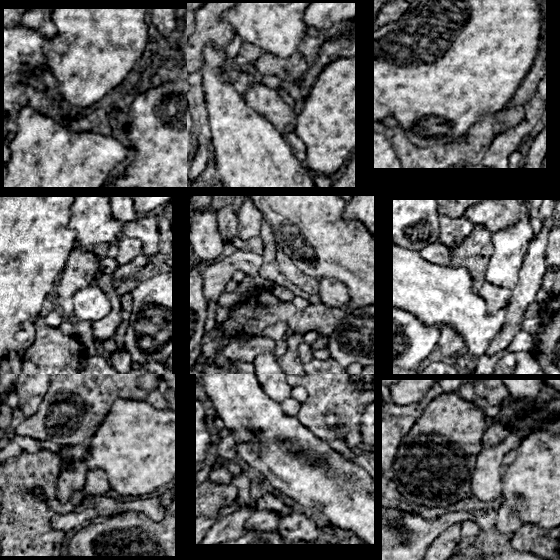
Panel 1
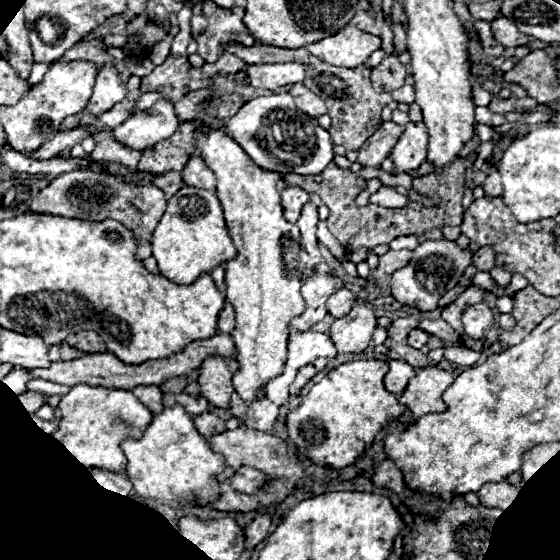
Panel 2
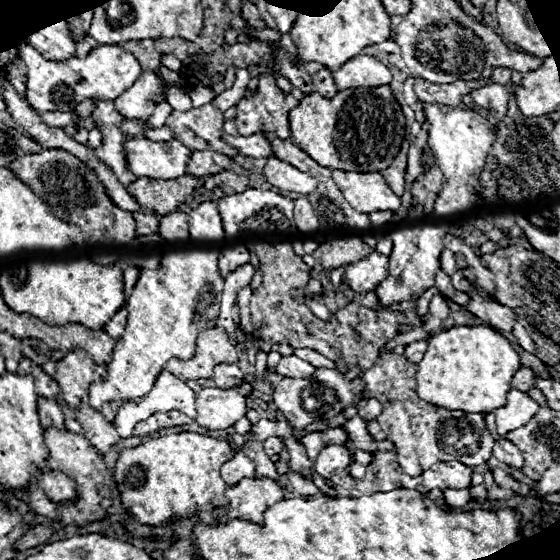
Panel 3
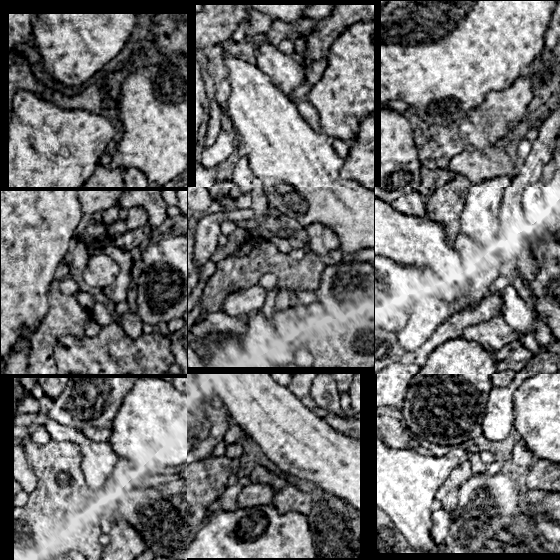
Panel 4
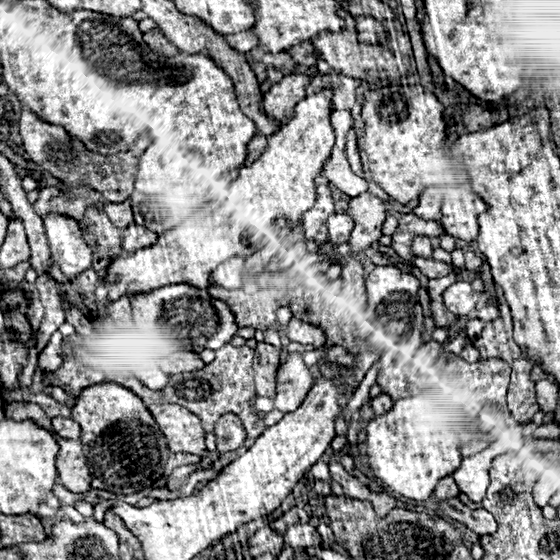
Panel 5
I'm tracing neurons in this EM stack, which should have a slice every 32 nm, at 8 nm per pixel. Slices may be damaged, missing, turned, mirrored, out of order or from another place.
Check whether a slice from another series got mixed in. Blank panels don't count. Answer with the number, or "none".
none

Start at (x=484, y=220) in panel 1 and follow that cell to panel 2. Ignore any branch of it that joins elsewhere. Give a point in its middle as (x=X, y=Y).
(x=107, y=148)

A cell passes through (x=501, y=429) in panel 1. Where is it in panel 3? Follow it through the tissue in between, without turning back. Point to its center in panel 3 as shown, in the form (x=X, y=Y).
(x=323, y=81)

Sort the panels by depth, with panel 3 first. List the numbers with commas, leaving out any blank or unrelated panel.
3, 2, 5, 4, 1

